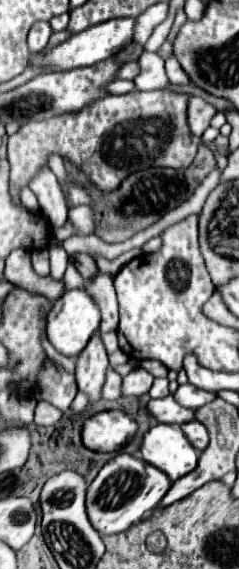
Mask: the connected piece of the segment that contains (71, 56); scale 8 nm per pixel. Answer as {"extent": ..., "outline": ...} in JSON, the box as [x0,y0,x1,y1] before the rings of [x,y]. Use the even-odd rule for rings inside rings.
{"extent":[31,17,137,71],"outline":[[[131,17],[111,19],[111,21],[105,21],[105,23],[99,23],[95,27],[89,27],[85,31],[69,37],[67,41],[53,47],[51,51],[45,51],[45,55],[35,53],[31,63],[33,65],[45,65],[45,67],[49,67],[49,71],[69,71],[69,69],[75,69],[75,67],[87,67],[87,65],[105,61],[105,59],[113,57],[117,51],[121,51],[129,41],[133,41],[135,23],[137,23],[137,19],[131,19]]]}

